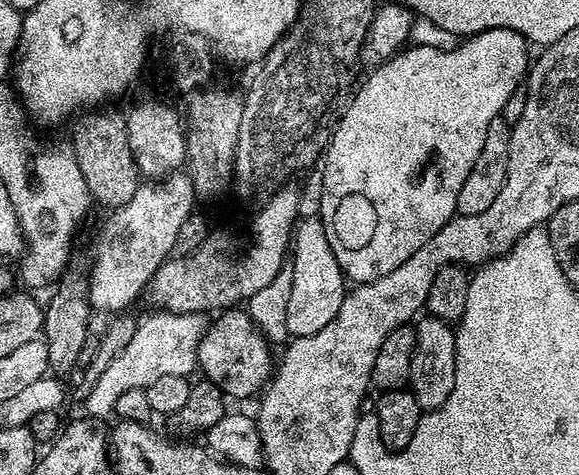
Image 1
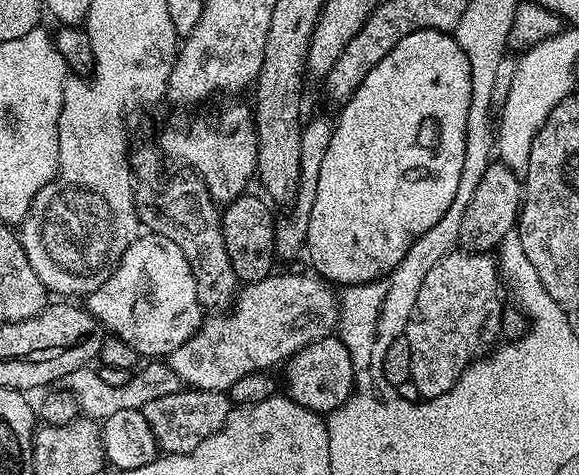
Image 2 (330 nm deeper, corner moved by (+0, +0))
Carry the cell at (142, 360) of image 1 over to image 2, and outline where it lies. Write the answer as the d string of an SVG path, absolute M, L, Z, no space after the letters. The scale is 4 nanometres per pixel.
M288 272L285 276L273 274L245 283L239 289L231 309L223 314L209 315L212 317L209 320L207 317L200 329L189 340L182 342L182 346L178 346L178 350L174 350L166 362L188 388L227 392L234 386L234 382L238 382L238 378L251 372L272 370L276 363L279 365L287 361L298 350L310 346L310 342L333 335L338 328L340 309L337 293L332 293L331 290L333 291L321 277L315 274L299 276L296 272Z

